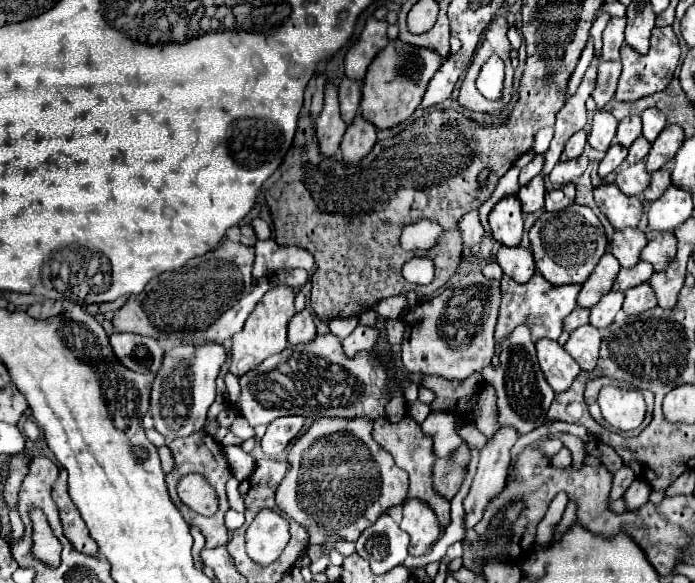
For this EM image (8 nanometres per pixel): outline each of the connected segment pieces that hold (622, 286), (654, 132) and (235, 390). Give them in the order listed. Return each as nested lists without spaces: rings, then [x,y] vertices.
[[[641,260],[633,268],[621,268],[619,276],[617,276],[615,284],[613,284],[613,288],[625,292],[625,290],[629,290],[633,286],[639,286],[639,284],[647,282],[651,278],[651,274],[653,274],[653,266],[649,262]]]
[[[647,108],[641,112],[641,120],[643,120],[643,136],[647,140],[655,140],[659,136],[659,132],[667,126],[667,120],[663,118],[663,114],[655,108]]]
[[[227,372],[225,374],[225,386],[227,386],[227,392],[229,392],[229,400],[235,404],[235,400],[237,400],[237,396],[239,396],[239,378],[237,376],[233,376],[231,372]]]

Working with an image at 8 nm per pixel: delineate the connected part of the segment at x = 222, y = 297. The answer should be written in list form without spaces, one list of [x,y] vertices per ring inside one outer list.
[[[225,240],[217,250],[211,250],[211,254],[195,256],[187,264],[183,264],[179,270],[163,272],[161,276],[153,278],[143,292],[129,296],[129,300],[113,314],[113,328],[115,332],[133,332],[141,336],[151,336],[161,342],[173,340],[173,332],[177,338],[187,338],[193,334],[203,334],[225,310],[229,310],[245,292],[253,288],[253,248],[235,244],[231,240]]]

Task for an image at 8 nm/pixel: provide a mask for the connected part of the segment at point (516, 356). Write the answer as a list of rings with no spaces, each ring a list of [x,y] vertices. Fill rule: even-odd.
[[[517,326],[507,338],[499,342],[499,366],[489,366],[483,370],[483,380],[495,388],[497,396],[497,414],[501,426],[513,426],[519,434],[527,434],[533,428],[545,424],[547,410],[553,400],[553,390],[547,384],[537,356],[535,344],[531,340],[531,330],[527,326]]]

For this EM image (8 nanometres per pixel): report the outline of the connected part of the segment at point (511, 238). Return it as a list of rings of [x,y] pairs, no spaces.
[[[503,196],[489,212],[493,238],[503,246],[517,246],[523,236],[523,212],[517,196]]]

